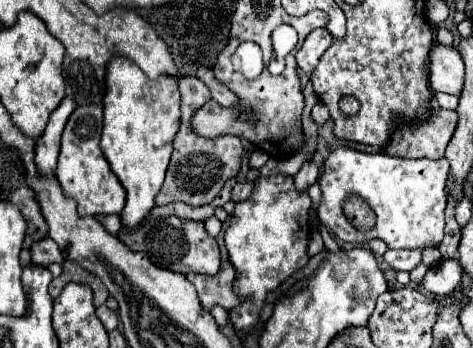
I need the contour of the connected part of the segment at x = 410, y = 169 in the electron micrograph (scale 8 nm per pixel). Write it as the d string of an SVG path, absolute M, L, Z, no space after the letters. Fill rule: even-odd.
M339 147L329 153L329 157L323 163L323 171L319 177L319 187L321 187L321 203L317 209L319 221L329 227L341 241L349 243L367 243L371 239L383 239L389 249L415 249L415 247L437 247L443 239L443 227L445 227L445 205L447 205L447 195L445 195L445 179L449 173L449 163L445 159L431 161L431 159L401 159L401 157L391 157L387 153L361 153L351 147ZM349 195L359 195L363 197L371 209L377 215L377 225L375 229L369 231L357 231L345 217L341 205L345 197Z

